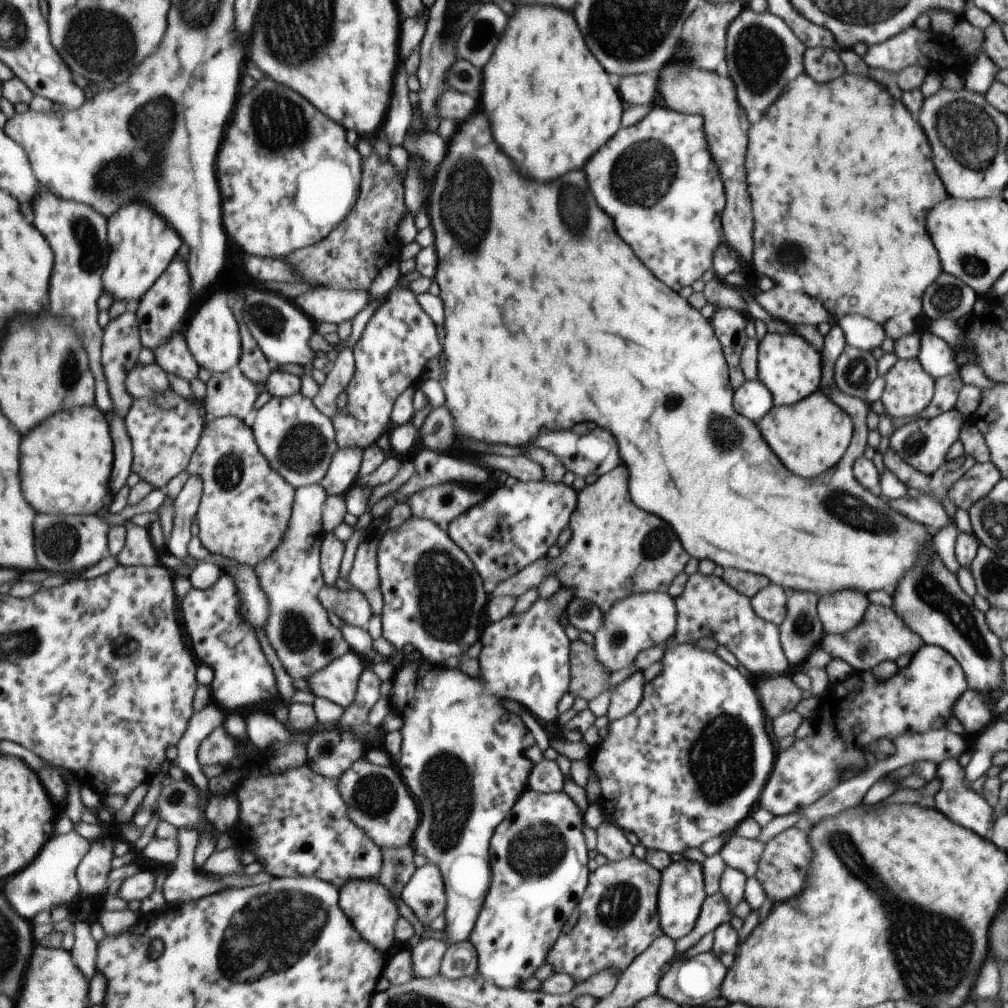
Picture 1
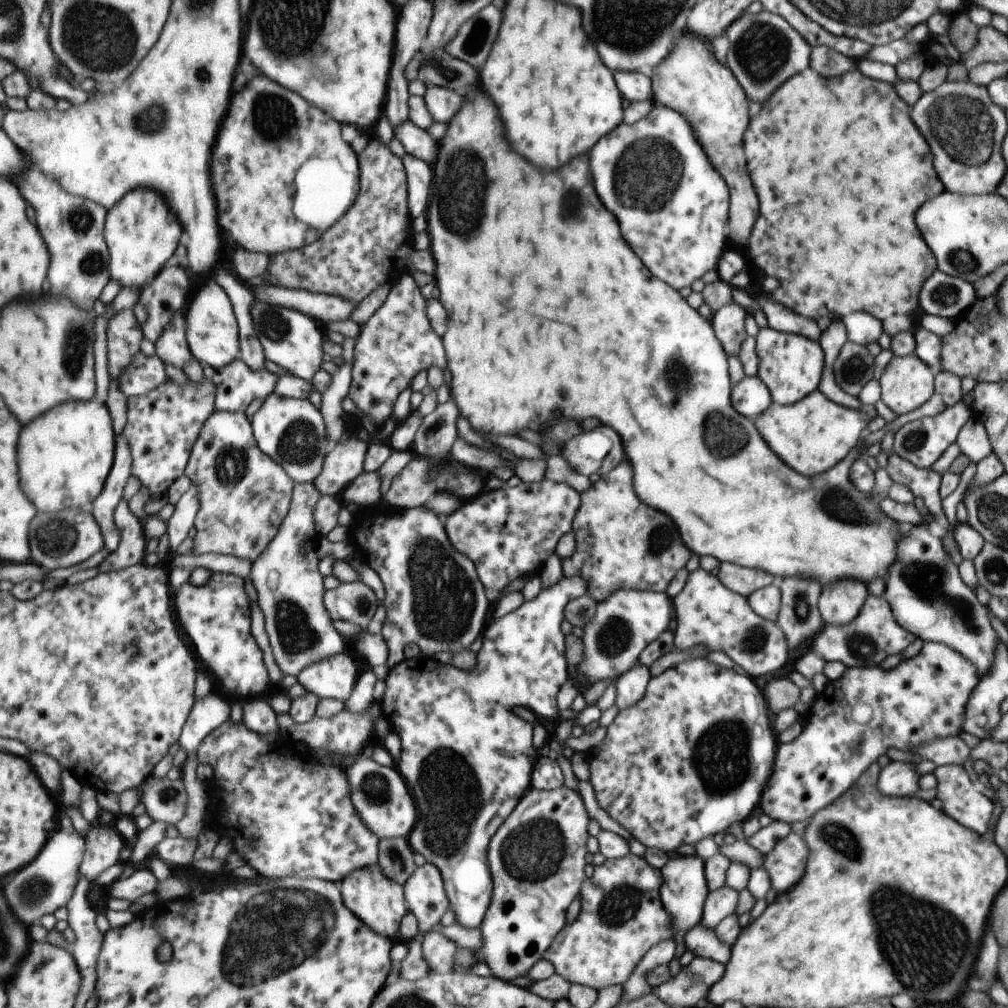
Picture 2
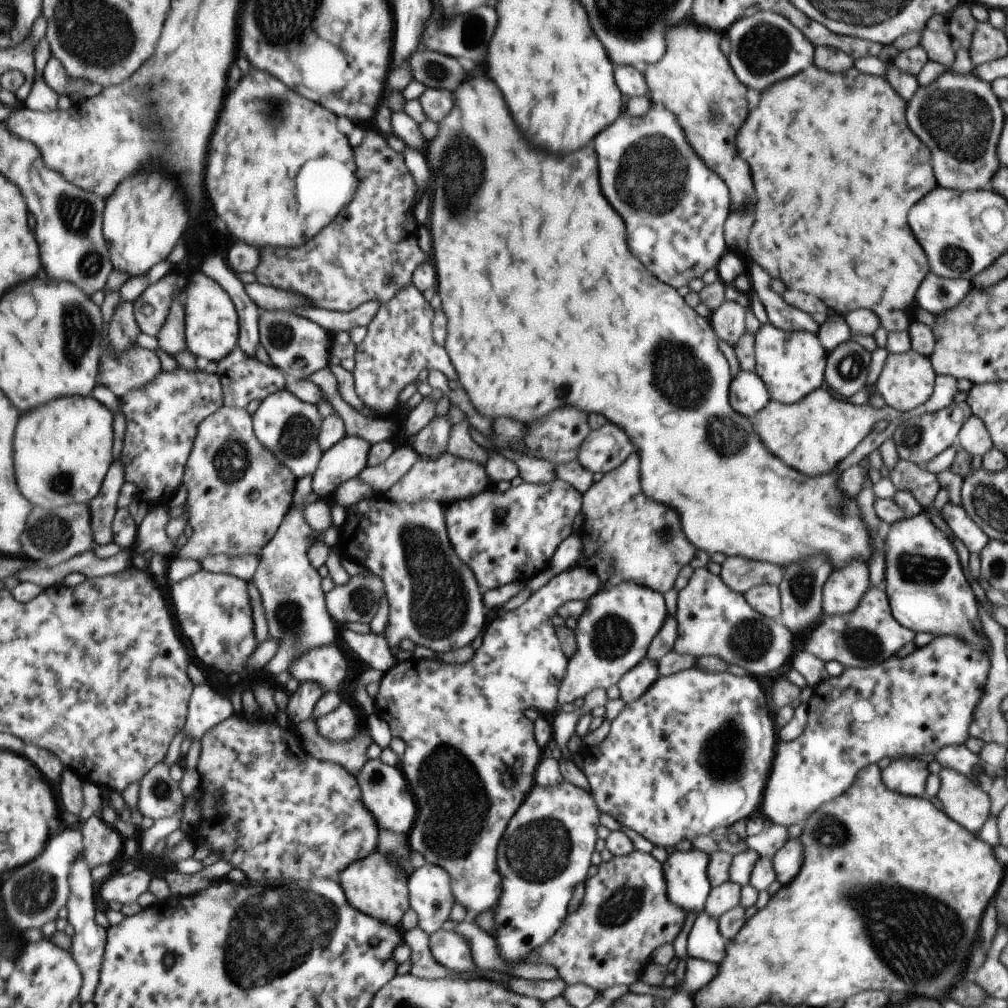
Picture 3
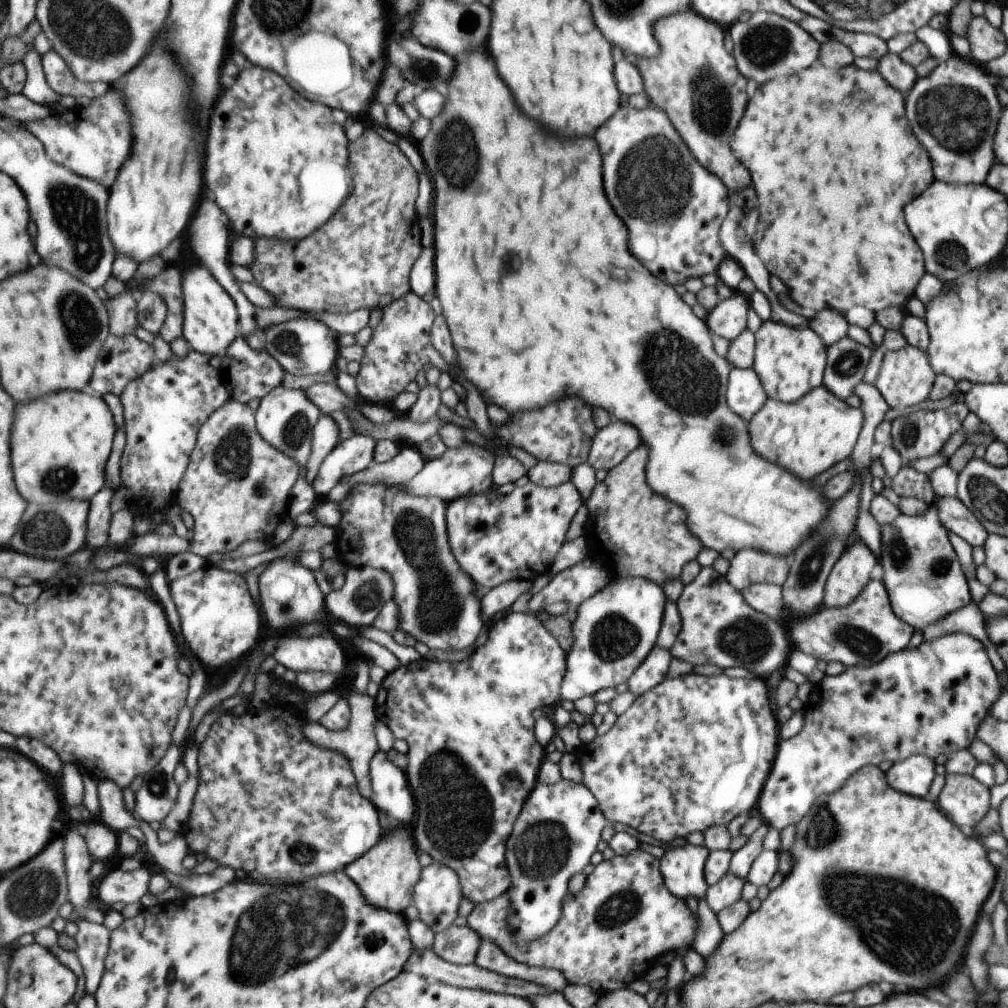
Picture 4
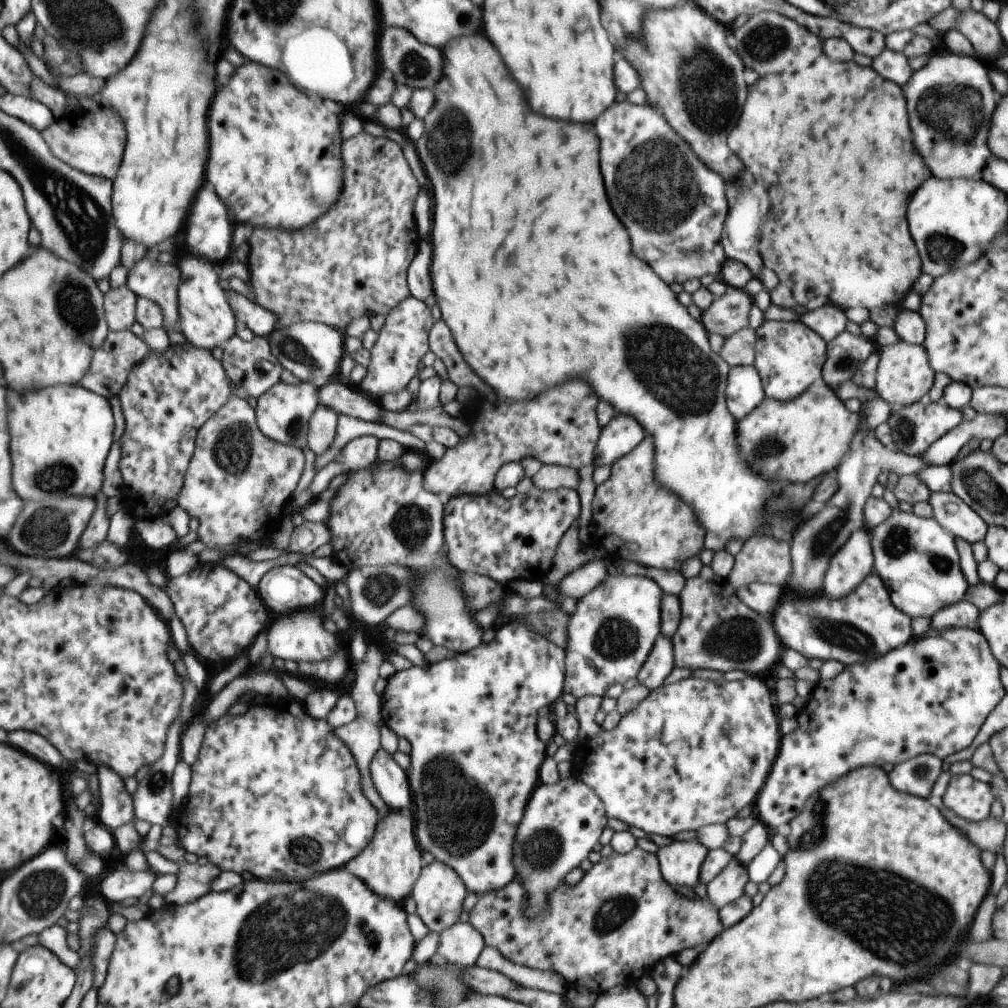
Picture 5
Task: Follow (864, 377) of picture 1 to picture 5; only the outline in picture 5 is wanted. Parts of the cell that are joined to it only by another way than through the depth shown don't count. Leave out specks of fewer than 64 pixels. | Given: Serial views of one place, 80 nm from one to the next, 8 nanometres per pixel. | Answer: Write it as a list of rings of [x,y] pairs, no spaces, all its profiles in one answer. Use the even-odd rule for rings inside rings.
[[[843,331],[827,342],[827,356],[823,364],[821,380],[831,388],[849,381],[851,375],[860,369],[861,363],[876,350],[873,341],[861,334],[853,335]]]

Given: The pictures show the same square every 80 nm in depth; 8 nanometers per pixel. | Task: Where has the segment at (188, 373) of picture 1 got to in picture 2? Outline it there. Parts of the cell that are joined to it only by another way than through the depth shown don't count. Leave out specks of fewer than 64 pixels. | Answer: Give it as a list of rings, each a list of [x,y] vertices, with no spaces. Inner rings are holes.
[[[184,312],[176,314],[167,330],[155,342],[155,352],[165,364],[172,364],[183,368],[189,360],[195,360],[186,337],[186,315]]]

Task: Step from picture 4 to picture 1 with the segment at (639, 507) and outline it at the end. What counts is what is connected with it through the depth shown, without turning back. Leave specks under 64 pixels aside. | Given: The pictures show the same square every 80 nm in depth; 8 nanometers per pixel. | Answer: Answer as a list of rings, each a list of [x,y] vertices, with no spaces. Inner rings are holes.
[[[623,464],[615,466],[577,494],[578,505],[569,521],[571,538],[563,550],[553,560],[538,559],[492,586],[492,597],[517,597],[529,588],[537,588],[545,577],[555,577],[561,587],[572,590],[573,599],[592,602],[603,614],[616,600],[630,594],[667,592],[669,583],[683,571],[689,556],[667,522],[643,512],[629,500],[627,468]]]

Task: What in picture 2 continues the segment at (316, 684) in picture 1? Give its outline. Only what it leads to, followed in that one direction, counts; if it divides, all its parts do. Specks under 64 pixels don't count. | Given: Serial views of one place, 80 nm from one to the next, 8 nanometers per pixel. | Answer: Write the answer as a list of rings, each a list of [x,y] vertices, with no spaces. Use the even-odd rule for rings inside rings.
[[[343,652],[306,666],[296,678],[305,690],[318,694],[320,698],[338,698],[346,702],[353,692],[358,674],[353,658]]]

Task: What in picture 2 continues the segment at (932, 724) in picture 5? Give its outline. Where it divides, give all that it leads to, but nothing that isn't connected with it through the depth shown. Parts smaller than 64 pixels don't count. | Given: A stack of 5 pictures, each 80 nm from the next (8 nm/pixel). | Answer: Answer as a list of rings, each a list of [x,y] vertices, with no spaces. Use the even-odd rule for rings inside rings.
[[[925,641],[914,657],[903,659],[899,665],[891,667],[890,669],[884,670],[884,668],[879,665],[872,666],[871,668],[846,668],[837,680],[828,680],[825,686],[815,694],[811,712],[806,715],[805,724],[799,736],[791,742],[781,743],[780,748],[777,749],[775,766],[772,776],[769,777],[768,785],[765,786],[764,794],[761,797],[758,813],[766,814],[773,821],[784,822],[789,825],[798,820],[799,822],[807,822],[807,820],[819,812],[820,809],[831,804],[833,800],[836,800],[837,797],[840,797],[847,789],[851,788],[857,781],[857,778],[860,778],[861,774],[865,773],[868,766],[875,762],[881,754],[885,754],[889,748],[914,751],[916,748],[919,748],[919,746],[928,745],[935,739],[959,737],[958,734],[963,731],[962,724],[965,703],[980,678],[981,676],[977,674],[976,666],[969,659],[966,659],[960,652],[953,650],[952,647],[937,641]]]

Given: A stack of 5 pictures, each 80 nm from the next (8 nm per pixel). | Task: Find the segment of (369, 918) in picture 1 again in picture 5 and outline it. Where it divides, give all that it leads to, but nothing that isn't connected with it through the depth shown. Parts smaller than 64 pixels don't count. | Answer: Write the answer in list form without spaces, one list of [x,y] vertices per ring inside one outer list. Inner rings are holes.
[[[388,810],[380,821],[376,822],[375,833],[360,853],[357,853],[344,867],[359,877],[365,885],[375,891],[380,897],[393,899],[402,904],[405,896],[411,894],[412,886],[420,876],[421,856],[415,836],[413,822],[407,811]]]

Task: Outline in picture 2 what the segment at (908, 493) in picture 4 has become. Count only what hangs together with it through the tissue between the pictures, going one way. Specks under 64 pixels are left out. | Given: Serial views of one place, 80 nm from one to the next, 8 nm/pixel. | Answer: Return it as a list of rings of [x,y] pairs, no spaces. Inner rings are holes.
[[[895,453],[888,456],[884,469],[893,483],[906,486],[915,498],[921,498],[934,520],[943,530],[947,530],[947,519],[940,505],[941,498],[938,493],[940,474],[937,471],[917,468]]]

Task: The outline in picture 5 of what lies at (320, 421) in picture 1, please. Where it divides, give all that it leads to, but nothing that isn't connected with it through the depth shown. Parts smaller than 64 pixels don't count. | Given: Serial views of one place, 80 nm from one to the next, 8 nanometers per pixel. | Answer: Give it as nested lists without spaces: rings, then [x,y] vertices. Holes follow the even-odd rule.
[[[279,381],[271,390],[258,398],[256,417],[258,425],[269,438],[288,445],[303,446],[308,444],[309,421],[320,403],[320,386],[302,381],[297,384],[287,384]]]

